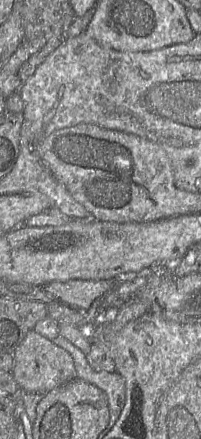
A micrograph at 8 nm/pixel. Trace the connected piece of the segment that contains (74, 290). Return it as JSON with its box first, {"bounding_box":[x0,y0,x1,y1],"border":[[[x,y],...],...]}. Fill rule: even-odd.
{"bounding_box":[44,279,118,309],"border":[[[118,279],[53,281],[44,285],[46,291],[71,308],[89,309],[93,302],[107,294]]]}

